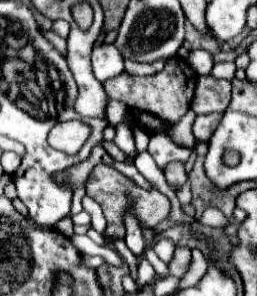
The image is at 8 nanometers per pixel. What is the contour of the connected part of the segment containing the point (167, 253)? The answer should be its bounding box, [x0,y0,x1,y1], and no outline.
[154,232,176,262]

